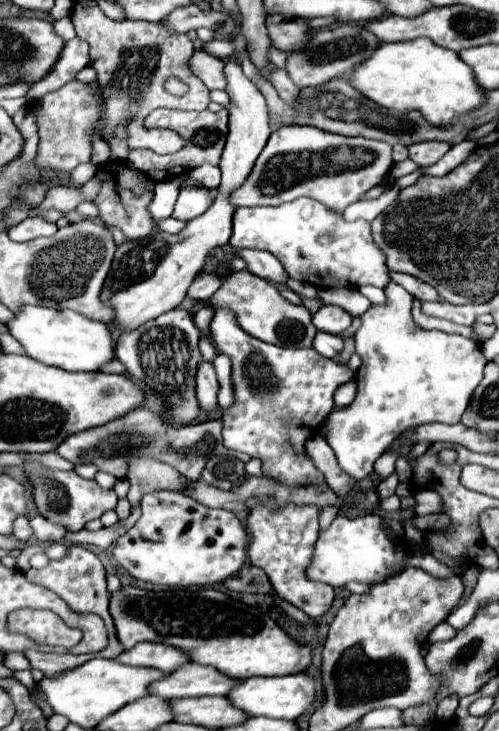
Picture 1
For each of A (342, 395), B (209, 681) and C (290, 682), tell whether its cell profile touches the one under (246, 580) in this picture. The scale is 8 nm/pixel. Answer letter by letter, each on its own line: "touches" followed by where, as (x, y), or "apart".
A: apart
B: apart
C: apart

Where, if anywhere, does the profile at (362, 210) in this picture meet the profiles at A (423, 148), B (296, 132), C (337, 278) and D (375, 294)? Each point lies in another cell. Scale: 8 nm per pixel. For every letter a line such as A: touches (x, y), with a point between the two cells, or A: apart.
A: apart
B: touches (350, 204)
C: touches (354, 219)
D: apart

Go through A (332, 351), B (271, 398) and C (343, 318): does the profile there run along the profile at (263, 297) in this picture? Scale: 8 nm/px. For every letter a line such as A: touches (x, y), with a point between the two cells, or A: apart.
A: touches (313, 338)
B: touches (251, 334)
C: touches (313, 324)

